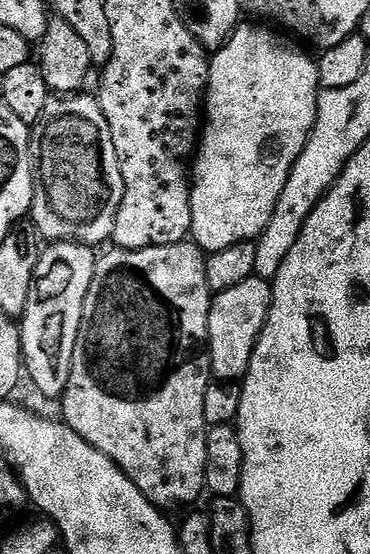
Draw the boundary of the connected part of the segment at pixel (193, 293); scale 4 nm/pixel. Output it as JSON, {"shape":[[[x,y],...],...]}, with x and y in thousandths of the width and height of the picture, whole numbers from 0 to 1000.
{"shape":[[[519,437],[465,440],[449,448],[400,448],[397,451],[332,451],[316,448],[265,468],[257,480],[257,502],[246,509],[246,523],[235,523],[235,538],[224,545],[224,574],[214,588],[214,610],[203,617],[203,639],[192,653],[192,682],[176,699],[173,715],[162,717],[162,749],[173,764],[186,767],[224,798],[235,798],[257,812],[289,819],[300,834],[311,834],[386,884],[386,892],[438,921],[489,917],[497,910],[522,910],[557,886],[554,843],[559,841],[559,798],[554,783],[559,767],[549,755],[549,711],[559,711],[559,697],[570,690],[565,670],[565,554],[576,551],[576,534],[559,516],[554,493],[554,462],[541,448]]]}

